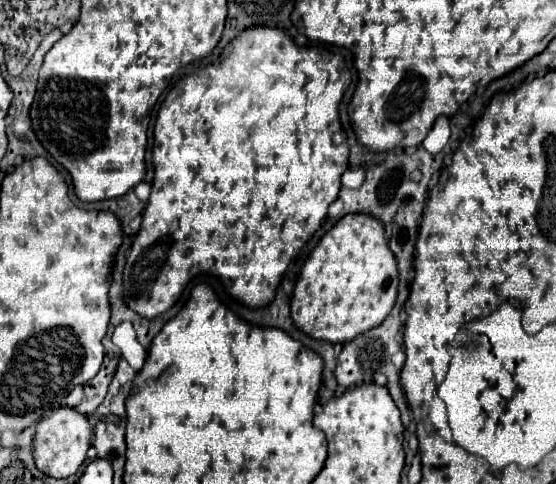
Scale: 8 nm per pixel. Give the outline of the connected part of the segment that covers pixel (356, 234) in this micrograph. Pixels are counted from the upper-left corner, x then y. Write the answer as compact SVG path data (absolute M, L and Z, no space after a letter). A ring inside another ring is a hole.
M343 216L305 260L293 290L293 324L315 340L345 344L369 328L377 328L397 298L397 262L385 240L383 224L373 216Z

